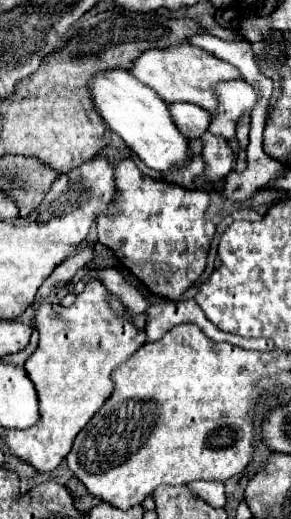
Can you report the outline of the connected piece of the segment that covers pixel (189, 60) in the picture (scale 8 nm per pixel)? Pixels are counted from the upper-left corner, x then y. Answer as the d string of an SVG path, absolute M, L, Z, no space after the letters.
M190 43L172 45L172 47L166 47L166 49L148 49L136 59L136 65L130 73L138 81L142 81L144 85L150 85L152 89L156 89L156 93L166 103L188 101L188 103L200 105L202 109L206 109L210 113L216 113L216 109L218 109L218 97L214 93L214 87L220 81L244 79L242 73L234 65L224 63L222 59L204 51L202 47L196 47L196 45L190 45Z

